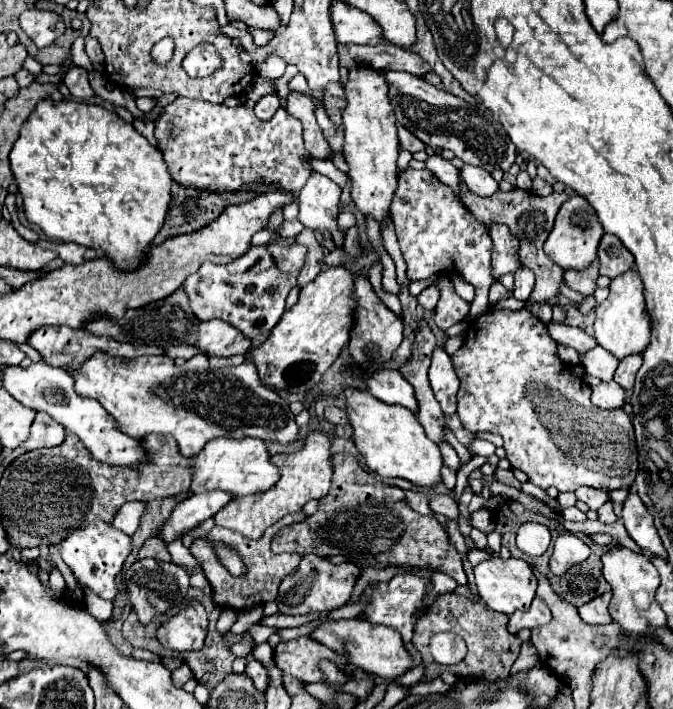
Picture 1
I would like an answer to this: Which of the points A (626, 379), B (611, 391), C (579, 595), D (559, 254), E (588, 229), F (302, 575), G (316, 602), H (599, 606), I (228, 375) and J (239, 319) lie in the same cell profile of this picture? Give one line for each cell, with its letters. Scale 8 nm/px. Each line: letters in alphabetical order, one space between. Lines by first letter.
A
B
C
D E
F G
H
I
J

